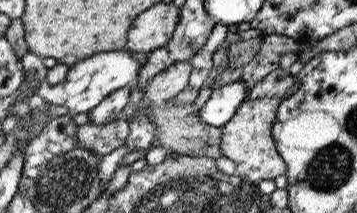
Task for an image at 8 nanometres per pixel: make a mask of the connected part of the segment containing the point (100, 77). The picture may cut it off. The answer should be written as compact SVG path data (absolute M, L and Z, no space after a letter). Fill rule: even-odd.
M127 49L97 53L89 58L78 60L74 65L70 66L66 79L61 84L55 86L51 86L46 81L43 60L37 54L33 54L33 52L25 54L22 58L22 67L27 79L34 78L34 80L40 80L37 92L44 98L45 102L69 108L71 116L91 112L112 92L123 88L131 80L134 80L140 71L139 61Z

